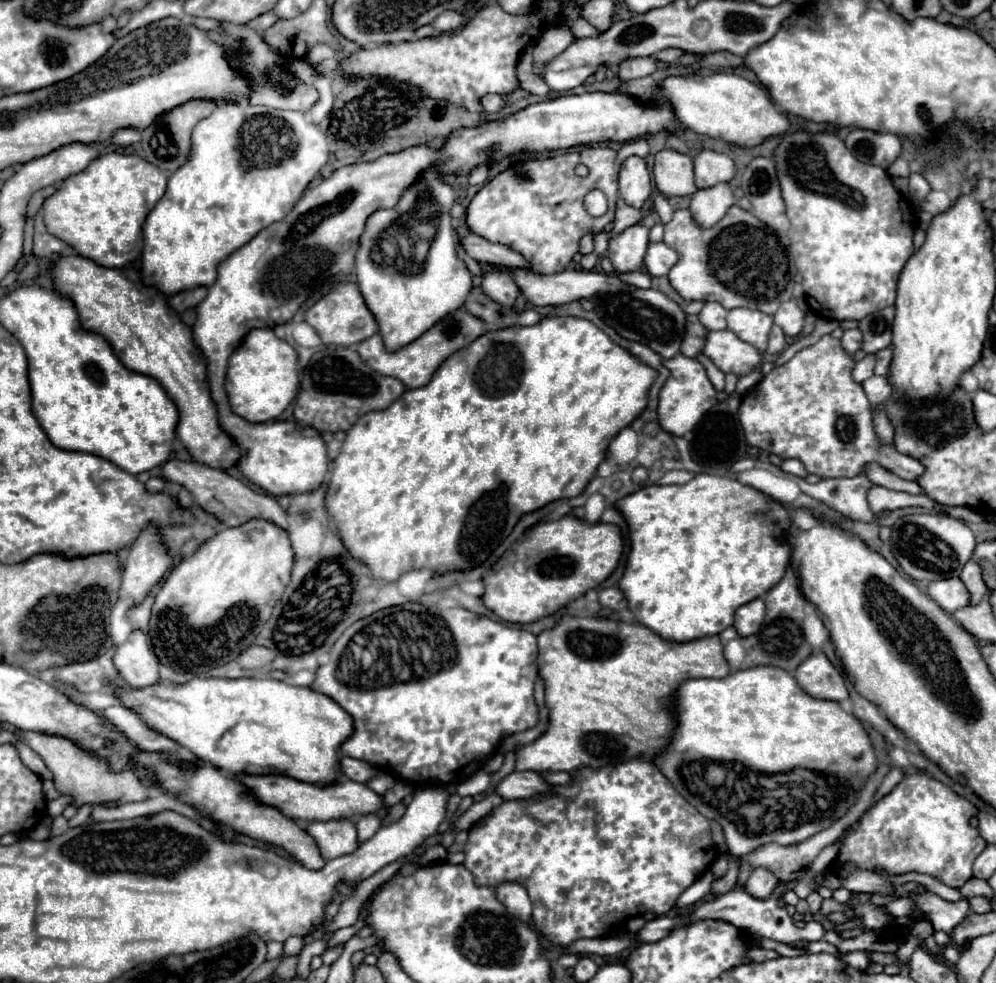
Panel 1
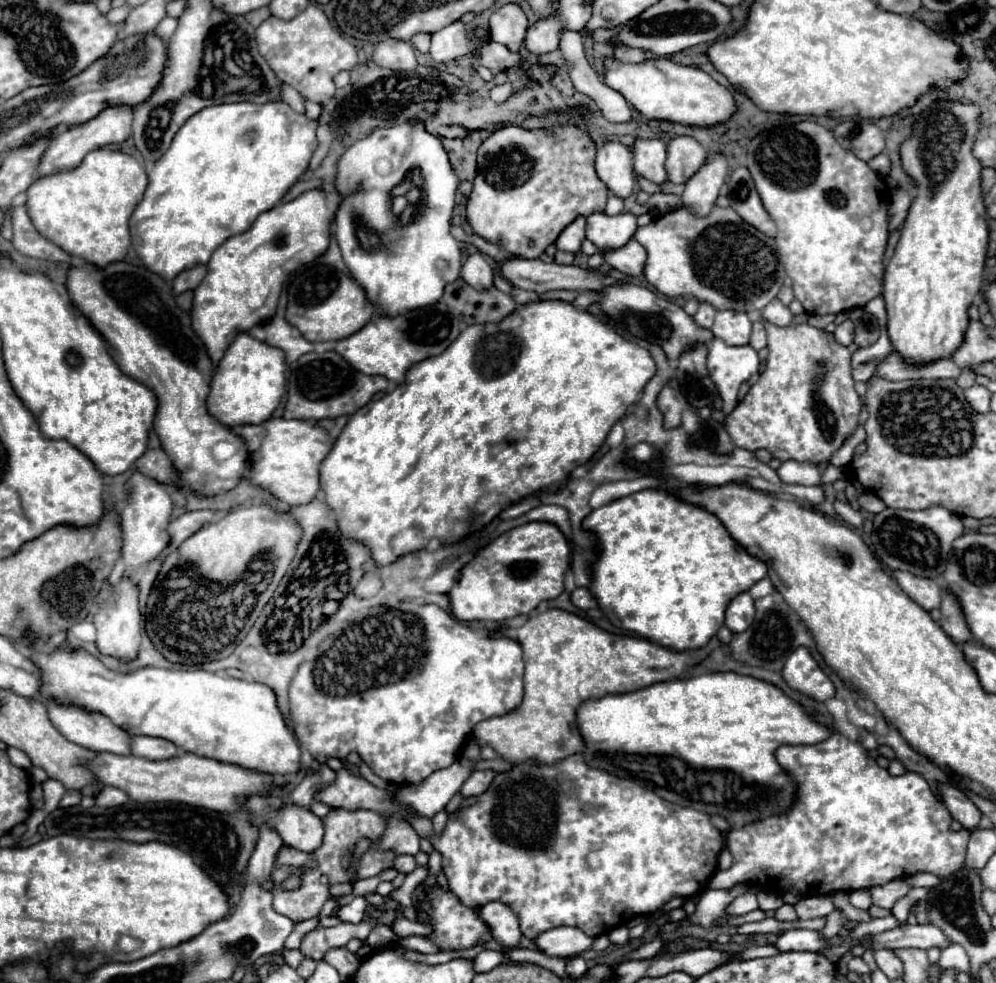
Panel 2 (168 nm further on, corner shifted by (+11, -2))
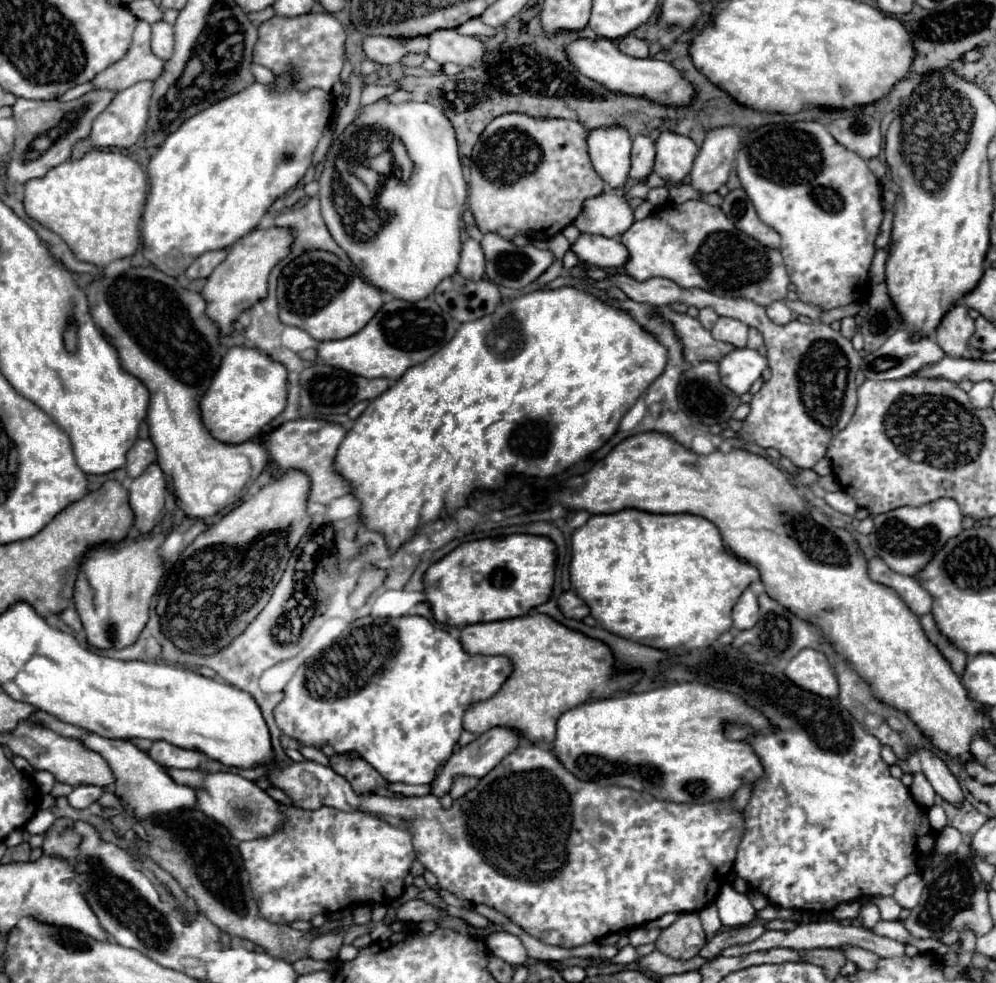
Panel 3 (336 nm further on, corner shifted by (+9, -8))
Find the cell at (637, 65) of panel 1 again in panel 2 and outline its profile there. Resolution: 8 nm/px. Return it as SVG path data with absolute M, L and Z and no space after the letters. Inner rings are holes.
M617 46L615 48L615 60L625 62L625 64L641 64L645 60L645 52L637 48L627 48L627 46Z

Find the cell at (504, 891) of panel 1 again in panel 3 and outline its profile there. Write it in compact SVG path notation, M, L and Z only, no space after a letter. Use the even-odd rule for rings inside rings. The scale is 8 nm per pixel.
M489 932L485 936L485 942L493 956L505 960L511 966L523 966L527 962L527 950L521 944L521 940L507 932Z

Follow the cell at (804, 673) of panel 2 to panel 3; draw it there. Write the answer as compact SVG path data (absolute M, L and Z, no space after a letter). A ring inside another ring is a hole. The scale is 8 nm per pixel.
M803 650L799 652L785 668L789 680L799 684L801 688L815 692L825 698L835 698L839 694L835 672L827 660L827 656L819 650Z

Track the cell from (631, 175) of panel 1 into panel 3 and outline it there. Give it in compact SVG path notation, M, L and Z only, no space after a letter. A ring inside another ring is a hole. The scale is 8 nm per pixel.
M601 126L587 136L595 172L611 188L623 188L631 166L631 136L623 126Z

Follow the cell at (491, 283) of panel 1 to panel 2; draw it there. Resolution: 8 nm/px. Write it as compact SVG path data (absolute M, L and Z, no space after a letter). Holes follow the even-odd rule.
M473 254L473 256L467 258L467 262L461 268L461 276L475 290L489 290L489 288L493 288L493 278L495 278L493 266L481 254Z

